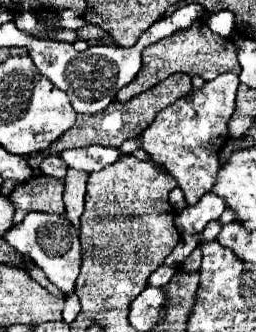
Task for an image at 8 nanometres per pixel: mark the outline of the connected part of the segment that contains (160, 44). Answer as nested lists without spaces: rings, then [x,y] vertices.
[[[195,21],[189,29],[185,31],[177,31],[161,41],[157,41],[155,45],[149,45],[143,49],[143,67],[139,71],[139,75],[119,91],[117,101],[125,103],[131,97],[155,87],[157,83],[161,83],[163,79],[167,79],[173,73],[187,73],[187,75],[201,75],[205,81],[215,79],[221,73],[239,73],[239,49],[237,45],[221,35],[215,35],[213,31],[209,31],[209,27],[203,21]]]

